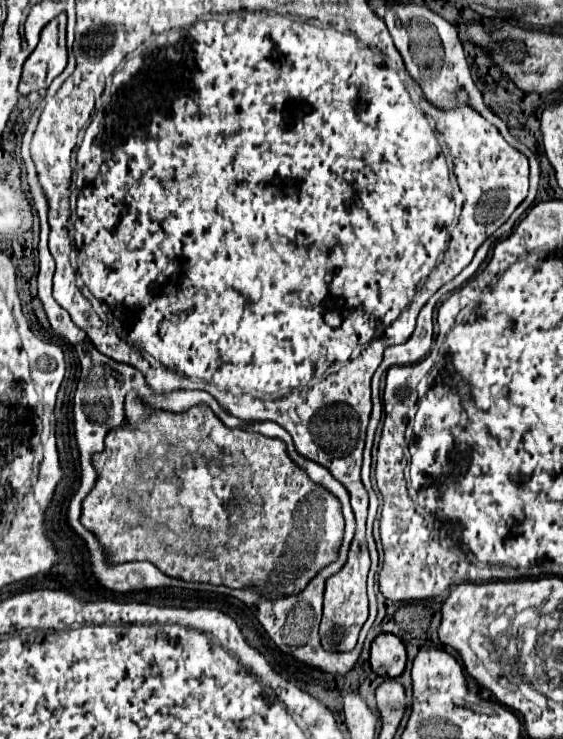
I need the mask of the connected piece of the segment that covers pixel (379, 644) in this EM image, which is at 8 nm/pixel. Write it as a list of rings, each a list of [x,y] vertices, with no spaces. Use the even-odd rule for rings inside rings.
[[[379,634],[371,644],[371,670],[383,678],[397,678],[405,670],[405,646],[393,634]]]

